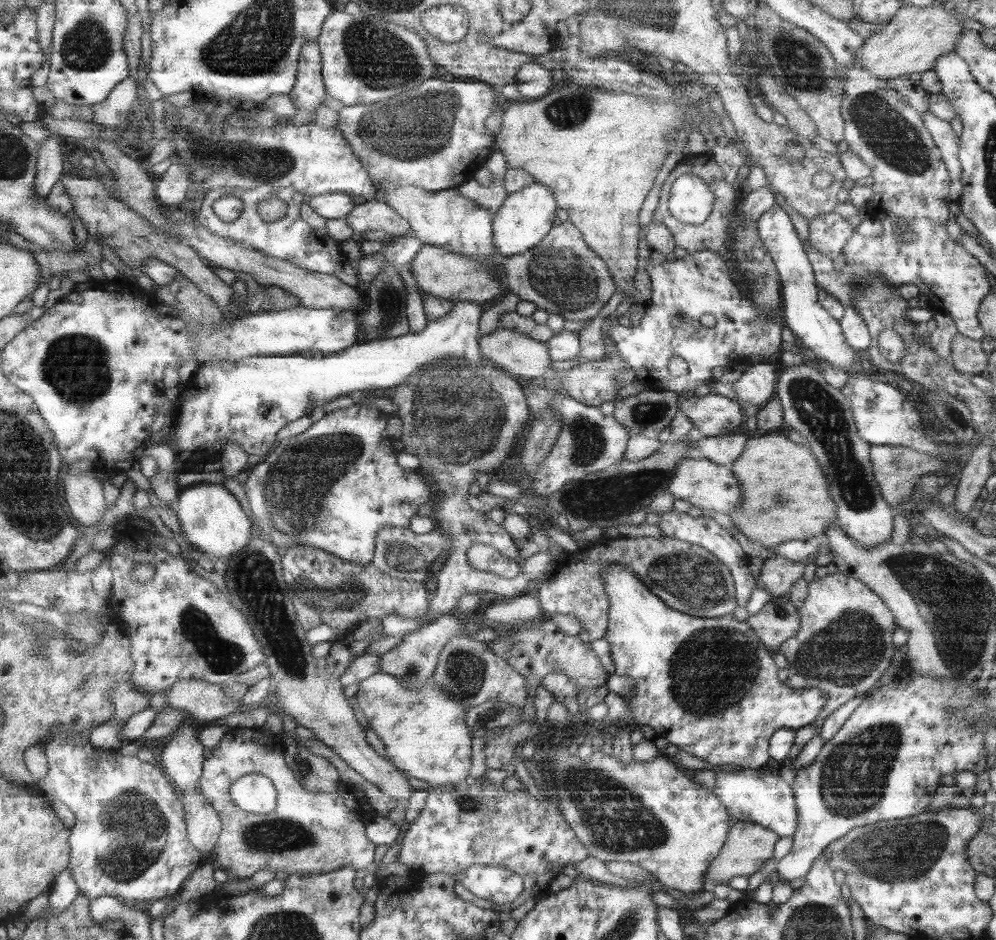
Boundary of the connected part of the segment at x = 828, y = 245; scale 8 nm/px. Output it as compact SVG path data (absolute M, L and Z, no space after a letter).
M826 212L808 222L808 242L823 256L835 258L854 228L837 213Z

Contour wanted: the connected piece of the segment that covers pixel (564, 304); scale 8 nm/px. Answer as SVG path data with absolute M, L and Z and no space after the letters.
M570 220L555 225L535 248L504 259L504 271L508 290L520 300L533 302L548 313L559 314L563 320L587 320L597 316L618 292L618 286L606 260L599 256L586 242L582 232Z

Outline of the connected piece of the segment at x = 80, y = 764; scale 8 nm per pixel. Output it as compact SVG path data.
M58 728L58 733L52 737L47 737L44 742L46 755L49 763L49 772L42 778L40 783L35 784L33 788L40 794L43 794L49 801L61 800L76 816L76 825L71 828L72 835L70 844L72 846L71 863L69 863L69 870L73 872L73 878L78 884L80 892L87 897L91 902L99 897L113 896L127 905L133 905L135 900L161 900L173 898L173 894L181 892L185 882L193 875L195 870L198 870L205 864L206 858L203 853L195 846L188 837L188 821L186 820L186 812L184 811L184 801L181 793L175 788L175 785L168 776L163 772L159 764L151 764L142 762L136 755L121 755L115 749L106 749L94 745L90 741L91 732L68 733L67 731Z

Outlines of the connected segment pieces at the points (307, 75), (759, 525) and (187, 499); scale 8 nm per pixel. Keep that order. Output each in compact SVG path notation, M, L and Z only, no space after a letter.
M318 40L307 42L298 64L299 75L296 87L292 94L289 94L300 110L297 116L289 120L295 126L310 122L314 112L327 102L322 68L323 61Z
M774 432L759 433L758 437L749 437L739 459L729 464L742 494L742 502L729 516L735 530L766 549L773 548L787 540L815 539L825 533L825 529L836 521L836 506L830 499L828 484L817 460L811 456L808 448L794 444L785 435Z
M223 482L195 485L180 493L176 504L176 513L180 525L180 535L197 550L209 558L222 561L230 559L251 542L256 534L249 513L241 504L238 496L227 488Z

